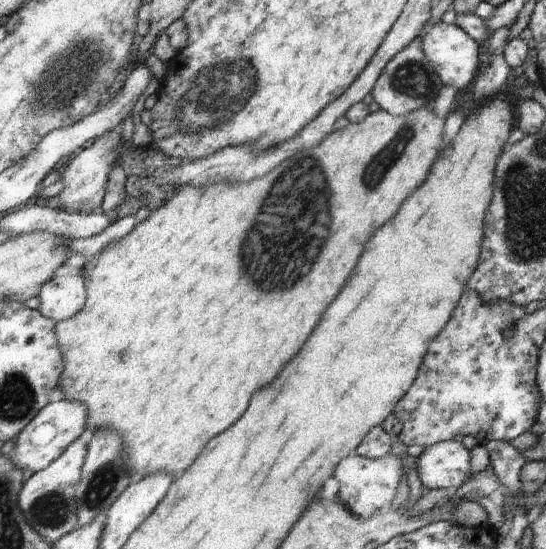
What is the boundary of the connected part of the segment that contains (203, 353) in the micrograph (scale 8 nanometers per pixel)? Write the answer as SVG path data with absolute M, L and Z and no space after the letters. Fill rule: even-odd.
M432 104L423 105L421 108L401 116L393 116L378 109L369 113L361 122L349 122L346 127L333 131L326 136L322 143L306 151L299 151L291 158L284 160L284 163L279 164L279 168L275 168L273 172L269 172L263 178L242 183L219 181L202 187L187 185L179 189L169 203L151 212L147 219L141 221L127 236L107 245L100 252L95 265L88 267L90 283L87 286L88 297L85 308L73 318L59 321L55 327L60 351L66 358L66 370L63 371L58 386L65 398L83 401L87 405L87 437L101 427L111 427L120 433L123 432L126 449L131 456L130 471L136 479L145 478L159 471L173 473L174 478L183 474L202 454L203 448L207 446L207 442L213 436L225 432L229 426L233 426L243 416L243 412L247 410L247 406L251 402L253 392L257 392L259 388L273 382L277 378L277 374L283 370L283 366L307 342L307 338L313 332L313 326L319 324L319 320L325 312L325 304L329 306L339 296L345 282L349 280L349 276L355 268L355 260L359 258L365 240L383 222L387 222L395 214L395 210L399 208L403 198L409 192L413 192L425 178L425 174L437 154L437 148L441 144L441 132L443 132L441 128L443 126L444 119L435 114ZM251 276L255 276L255 280L259 280L259 284L263 284L263 288L283 290L283 292L263 290Z

